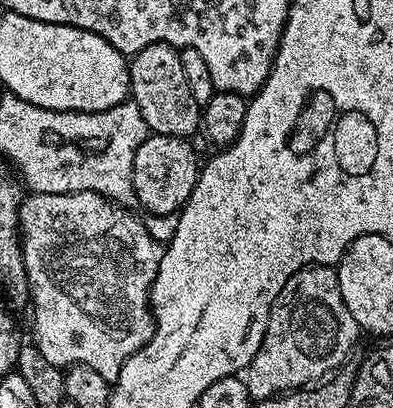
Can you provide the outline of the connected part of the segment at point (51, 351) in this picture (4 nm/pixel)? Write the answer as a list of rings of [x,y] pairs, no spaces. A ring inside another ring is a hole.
[[[133,297],[133,301],[92,302],[86,313],[77,313],[81,304],[69,301],[65,309],[57,309],[57,313],[49,313],[49,317],[41,317],[41,333],[35,336],[37,349],[52,366],[68,369],[72,365],[83,365],[98,372],[103,379],[109,381],[109,373],[113,373],[113,383],[122,371],[127,358],[141,349],[154,335],[156,320],[152,313],[151,301],[141,301],[141,297]],[[73,329],[77,329],[77,341],[73,341]]]

